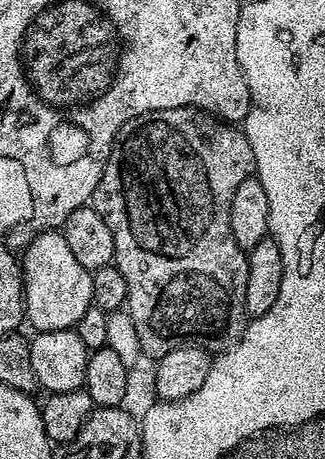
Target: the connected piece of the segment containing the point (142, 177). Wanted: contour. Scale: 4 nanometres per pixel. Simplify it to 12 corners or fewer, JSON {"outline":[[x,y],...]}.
{"outline":[[129,120],[95,189],[144,355],[247,328],[242,129]]}

